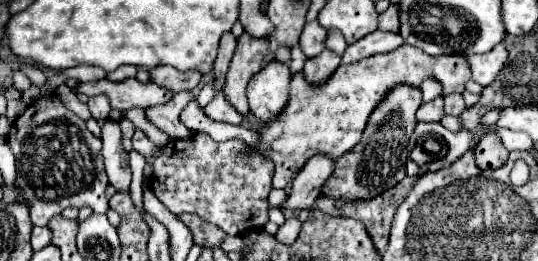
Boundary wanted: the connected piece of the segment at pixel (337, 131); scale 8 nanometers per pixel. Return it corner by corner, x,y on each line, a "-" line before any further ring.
404,43
390,53
372,55
350,65
342,63
332,73
332,79
328,79
324,85
312,85
304,79
302,71
296,73
290,83
290,101
284,113
280,113
276,121
264,125
260,131
262,143
258,149
270,151
270,159
276,163
274,187
284,189
288,181
292,181
292,175
296,175
314,155
328,155
332,159
338,159
340,155
350,151
360,141
372,109
380,105
382,97
386,97
394,89
394,85
420,87
426,77
440,81
442,95
462,93
466,81
470,79
468,61
460,55
432,57

